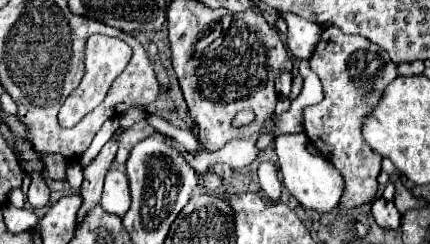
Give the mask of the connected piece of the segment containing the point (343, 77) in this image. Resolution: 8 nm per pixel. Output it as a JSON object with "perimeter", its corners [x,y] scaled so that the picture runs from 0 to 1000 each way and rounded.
{"perimeter":[[[763,107],[763,115],[753,115],[749,156],[744,156],[726,238],[721,238],[721,279],[744,311],[744,336],[753,352],[753,410],[735,434],[707,443],[707,459],[702,459],[707,541],[712,541],[716,574],[740,607],[740,623],[753,648],[763,648],[781,680],[781,697],[791,697],[791,713],[800,730],[805,770],[800,770],[786,861],[805,869],[805,861],[819,861],[819,852],[837,852],[837,844],[856,836],[879,787],[879,713],[884,713],[884,656],[888,656],[879,631],[856,615],[856,598],[842,566],[842,516],[847,516],[847,492],[856,484],[856,467],[888,410],[898,352],[926,311],[926,270],[907,246],[898,205],[865,180],[860,164],[851,164],[842,148],[800,139],[781,107]]]}

